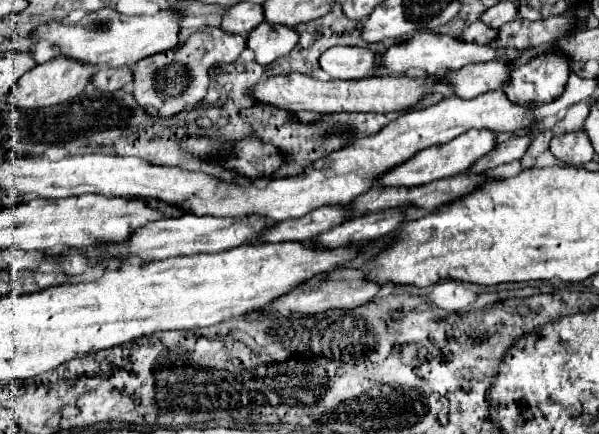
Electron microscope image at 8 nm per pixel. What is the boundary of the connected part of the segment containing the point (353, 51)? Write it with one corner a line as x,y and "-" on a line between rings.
336,46
326,50
320,56
320,66
324,72
328,72
332,78
342,80
360,80
368,76
382,76
386,74
376,64
376,50
360,48
360,46

